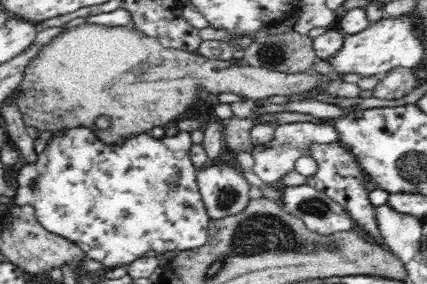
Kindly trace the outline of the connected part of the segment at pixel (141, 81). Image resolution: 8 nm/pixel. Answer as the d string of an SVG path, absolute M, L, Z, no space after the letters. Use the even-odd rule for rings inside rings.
M87 22L80 27L68 28L66 32L54 37L51 43L44 45L26 67L23 78L16 91L19 95L17 105L26 128L35 127L43 132L85 127L91 129L95 136L106 144L119 143L140 133L147 133L154 127L170 126L178 115L186 113L190 107L197 104L198 97L202 97L202 91L198 91L198 88L206 89L213 96L218 93L232 93L256 103L270 96L291 97L330 83L344 82L334 73L327 79L311 71L284 74L250 65L236 68L236 66L230 66L228 61L212 60L198 53L163 47L158 39L130 27L101 27ZM100 115L111 117L111 128L100 130L93 125L94 119Z

